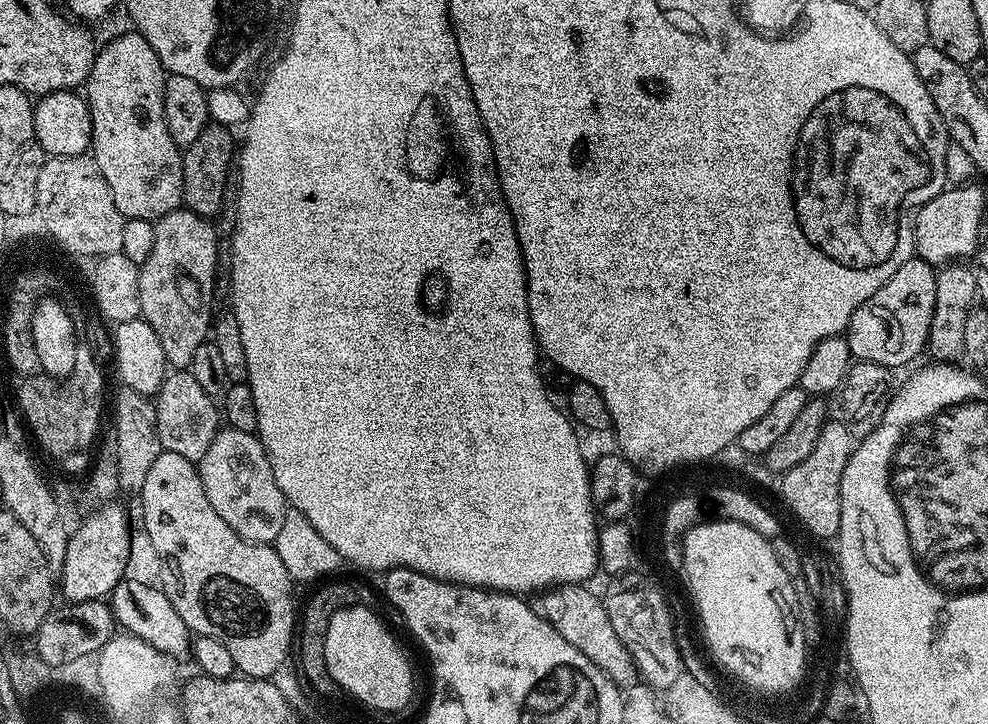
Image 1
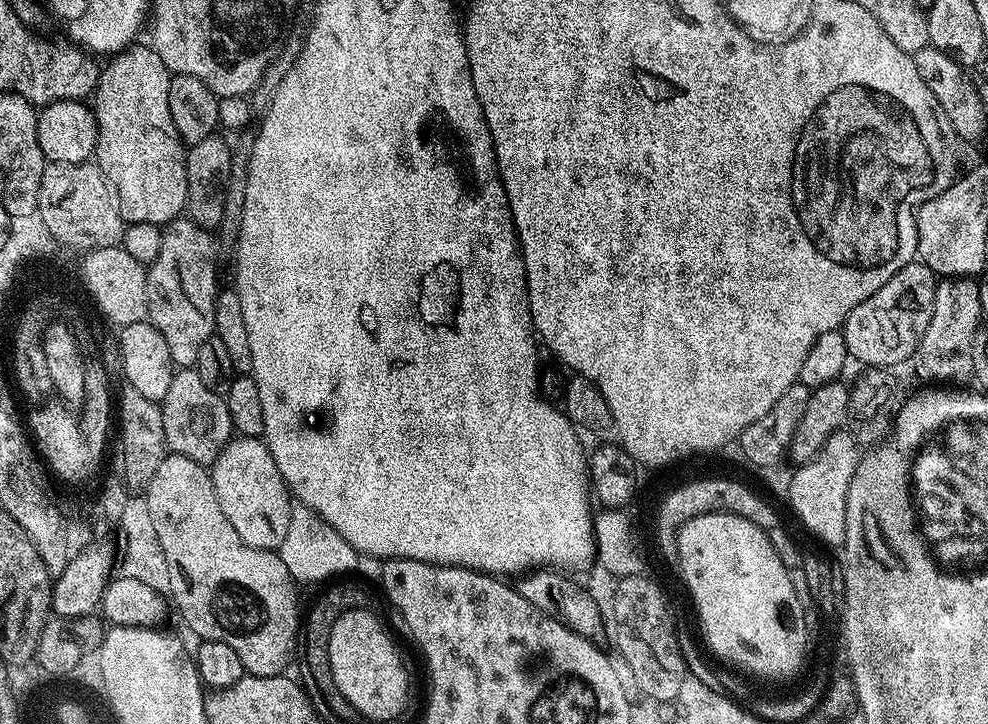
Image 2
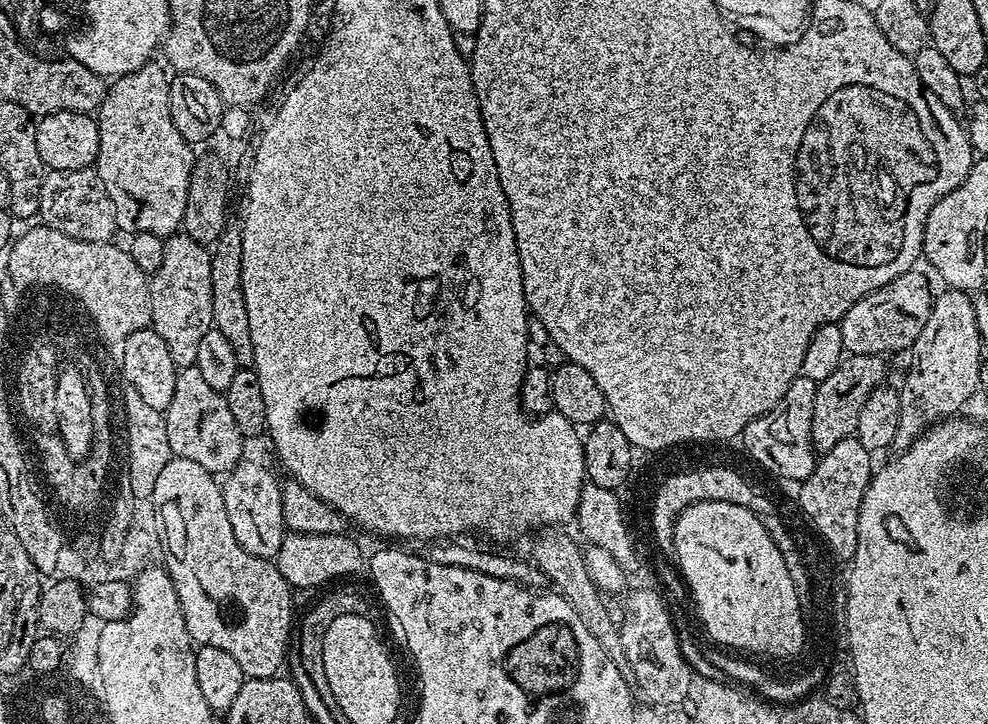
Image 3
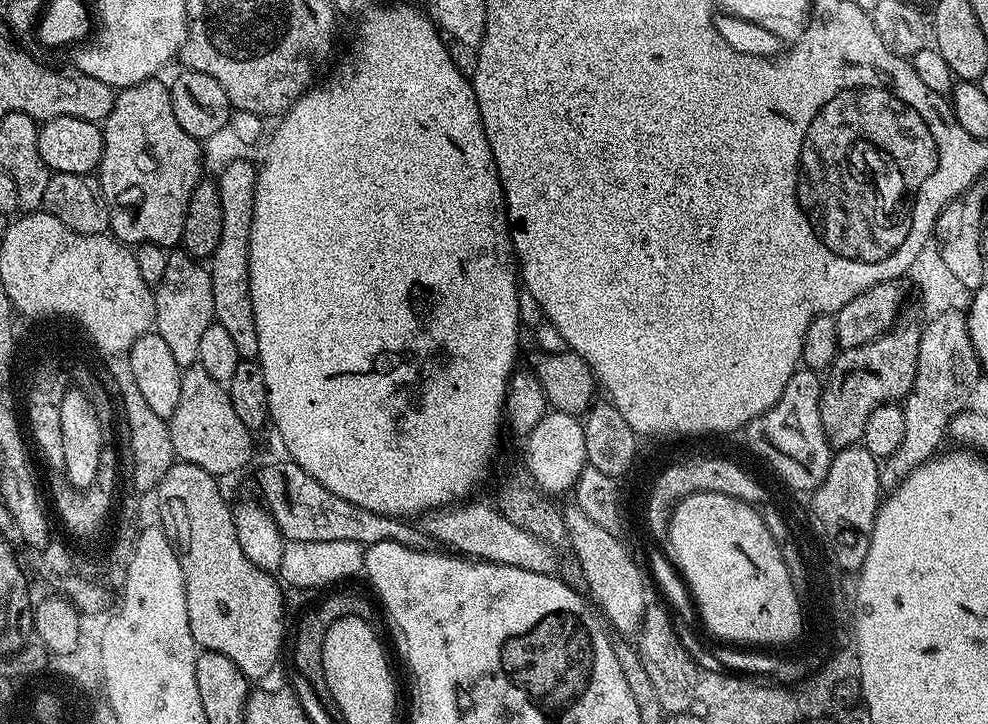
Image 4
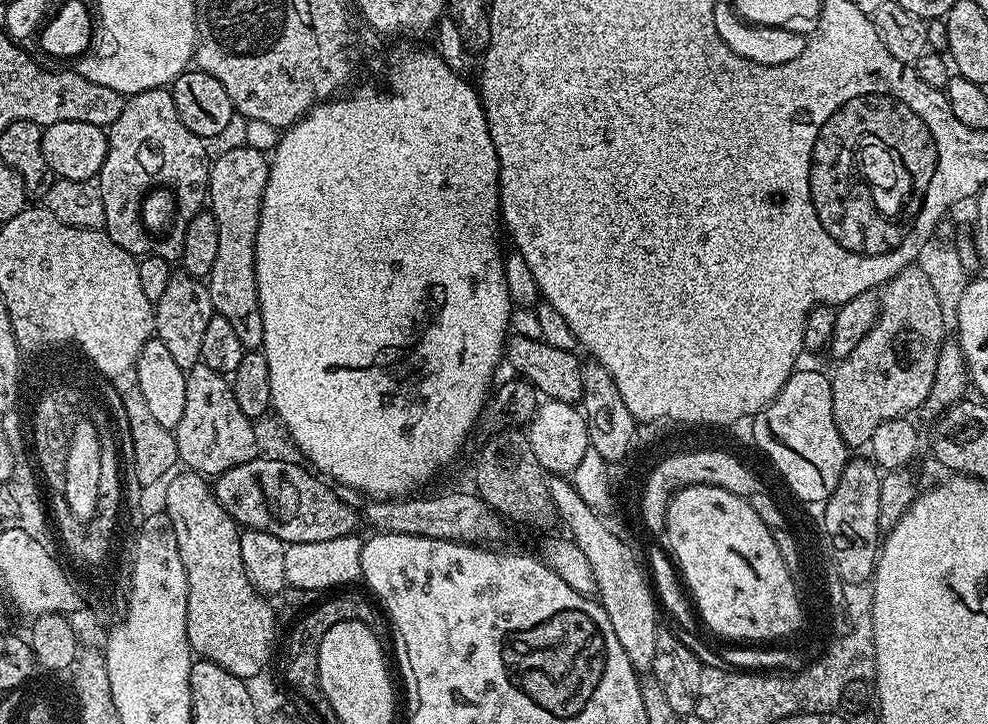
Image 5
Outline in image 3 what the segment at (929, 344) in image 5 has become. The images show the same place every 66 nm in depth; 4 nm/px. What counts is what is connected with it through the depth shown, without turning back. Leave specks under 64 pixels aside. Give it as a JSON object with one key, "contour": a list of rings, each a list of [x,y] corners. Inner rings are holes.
{"contour":[[[849,355],[830,374],[830,378],[819,381],[816,385],[814,398],[814,422],[810,422],[812,446],[817,453],[829,452],[842,438],[856,435],[858,414],[862,414],[862,406],[866,398],[875,388],[881,387],[884,380],[885,357],[882,356],[854,356]]]}

